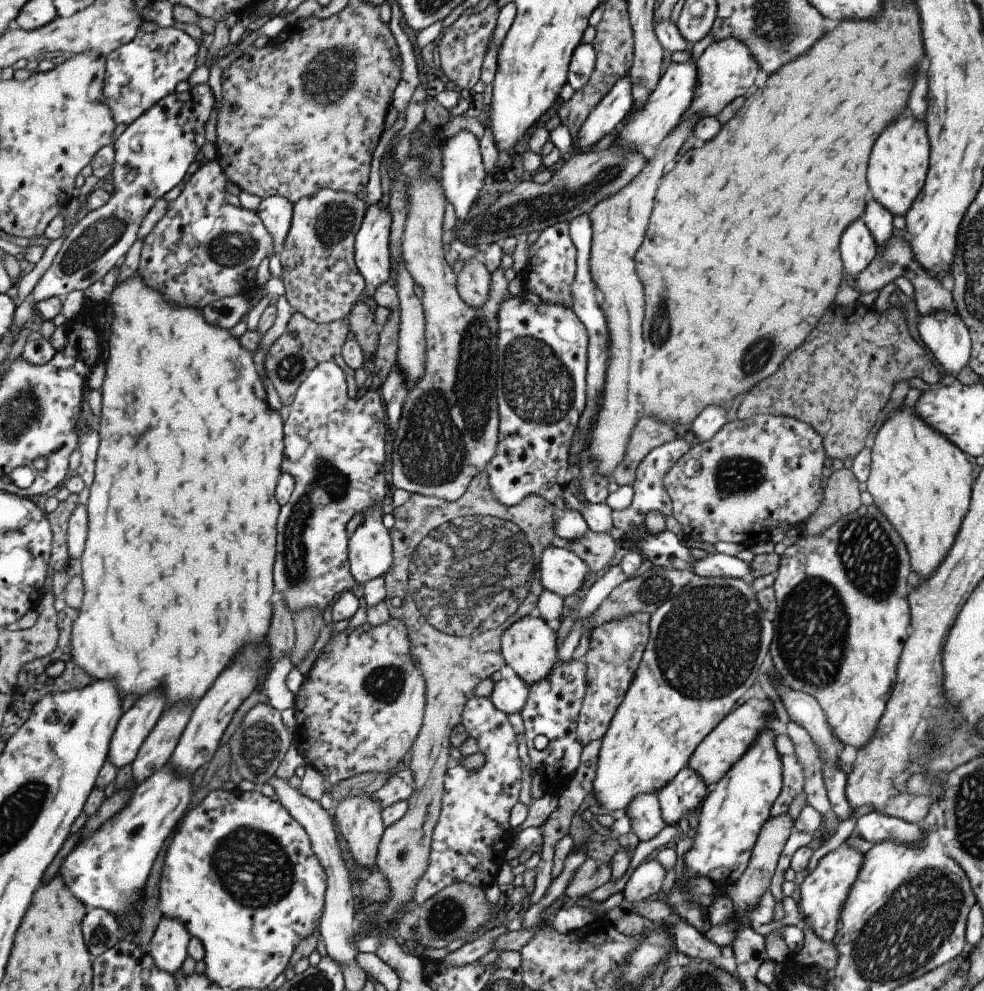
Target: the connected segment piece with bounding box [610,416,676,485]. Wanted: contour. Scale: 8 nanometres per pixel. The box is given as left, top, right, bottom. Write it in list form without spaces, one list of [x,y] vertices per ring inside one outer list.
[[[651,416],[639,417],[630,430],[621,462],[610,474],[610,481],[618,485],[633,484],[637,465],[643,457],[655,447],[675,438],[676,434],[671,424],[662,423]]]

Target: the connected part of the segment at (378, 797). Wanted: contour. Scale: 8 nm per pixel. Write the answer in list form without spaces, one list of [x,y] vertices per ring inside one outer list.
[[[401,768],[393,772],[385,784],[373,791],[370,796],[383,808],[397,801],[406,801],[412,793],[413,785],[413,775],[410,770]]]

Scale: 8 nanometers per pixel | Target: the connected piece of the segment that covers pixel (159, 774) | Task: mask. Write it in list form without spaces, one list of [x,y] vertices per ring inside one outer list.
[[[167,763],[161,766],[151,776],[135,786],[130,801],[113,818],[97,827],[97,830],[87,837],[79,838],[63,860],[57,875],[62,876],[62,881],[65,886],[68,886],[70,893],[82,901],[85,908],[106,910],[115,916],[115,920],[119,915],[128,913],[135,903],[141,902],[142,890],[155,856],[158,855],[165,837],[184,816],[191,793],[191,776],[177,776]]]

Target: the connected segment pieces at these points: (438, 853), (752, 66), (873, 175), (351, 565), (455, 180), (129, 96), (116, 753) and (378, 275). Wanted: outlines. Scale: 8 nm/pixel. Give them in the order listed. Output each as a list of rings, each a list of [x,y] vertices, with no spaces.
[[[473,696],[463,705],[460,723],[465,732],[476,740],[478,752],[483,754],[484,762],[477,770],[466,770],[463,765],[449,765],[445,771],[440,813],[430,836],[428,865],[415,885],[411,904],[420,905],[453,883],[465,883],[482,889],[491,886],[495,883],[501,864],[507,862],[505,851],[515,837],[512,833],[513,828],[509,826],[507,820],[509,810],[517,802],[517,794],[521,786],[521,770],[519,757],[517,757],[516,734],[508,721],[508,716],[498,711],[489,698]]]
[[[733,38],[721,39],[708,45],[697,58],[695,68],[696,85],[693,98],[681,120],[690,117],[715,117],[735,97],[743,96],[747,90],[751,90],[755,74],[760,69],[745,43],[737,42]]]
[[[913,116],[893,120],[875,140],[867,162],[867,186],[875,199],[892,216],[904,216],[923,186],[928,169],[925,124]]]
[[[379,505],[371,507],[368,512],[364,513],[362,521],[348,538],[348,569],[356,586],[361,587],[371,578],[384,575],[391,566],[392,544],[388,530],[381,523],[382,515]]]
[[[466,129],[459,130],[457,134],[445,138],[444,143],[440,146],[440,159],[442,162],[440,185],[447,202],[453,205],[456,216],[453,229],[457,230],[461,225],[464,226],[464,222],[468,218],[468,210],[476,196],[480,194],[484,183],[485,170],[480,157],[478,140]]]
[[[159,27],[156,31],[145,33],[137,31],[135,36],[127,43],[118,46],[115,50],[106,54],[104,62],[103,94],[105,102],[112,114],[115,124],[133,122],[141,113],[153,106],[159,99],[167,96],[175,90],[177,82],[187,81],[189,74],[195,68],[199,46],[194,38],[191,38],[183,29],[173,27]]]
[[[153,690],[139,697],[122,713],[111,735],[107,753],[107,759],[116,770],[132,762],[165,706],[166,696]]]
[[[377,203],[366,208],[360,227],[354,236],[354,263],[357,270],[362,274],[365,281],[365,288],[368,294],[373,295],[376,287],[387,282],[390,275],[390,252],[388,249],[390,224],[392,214],[387,207]]]

